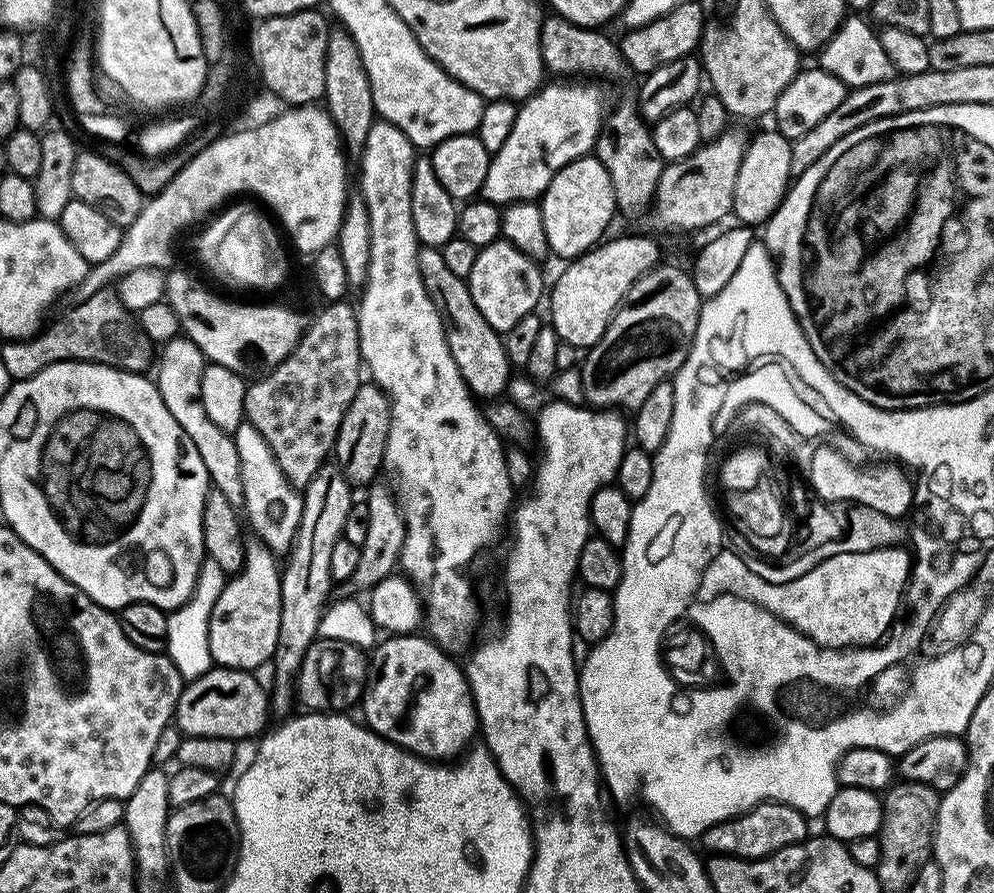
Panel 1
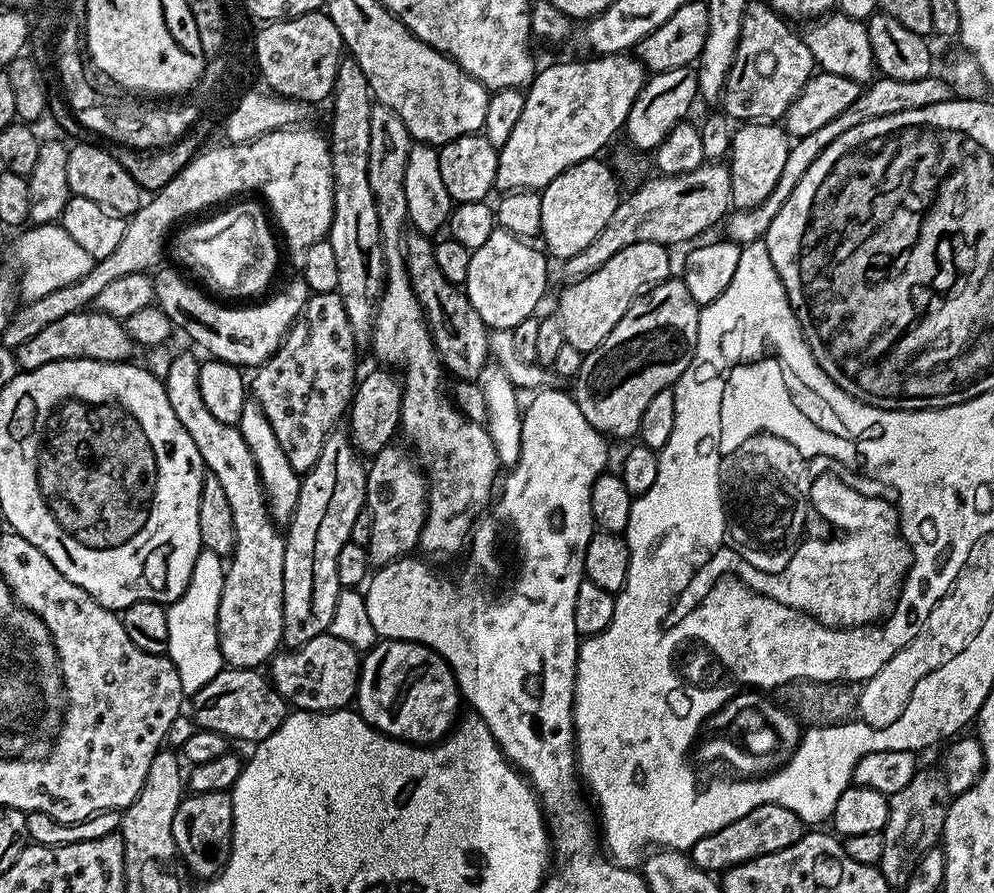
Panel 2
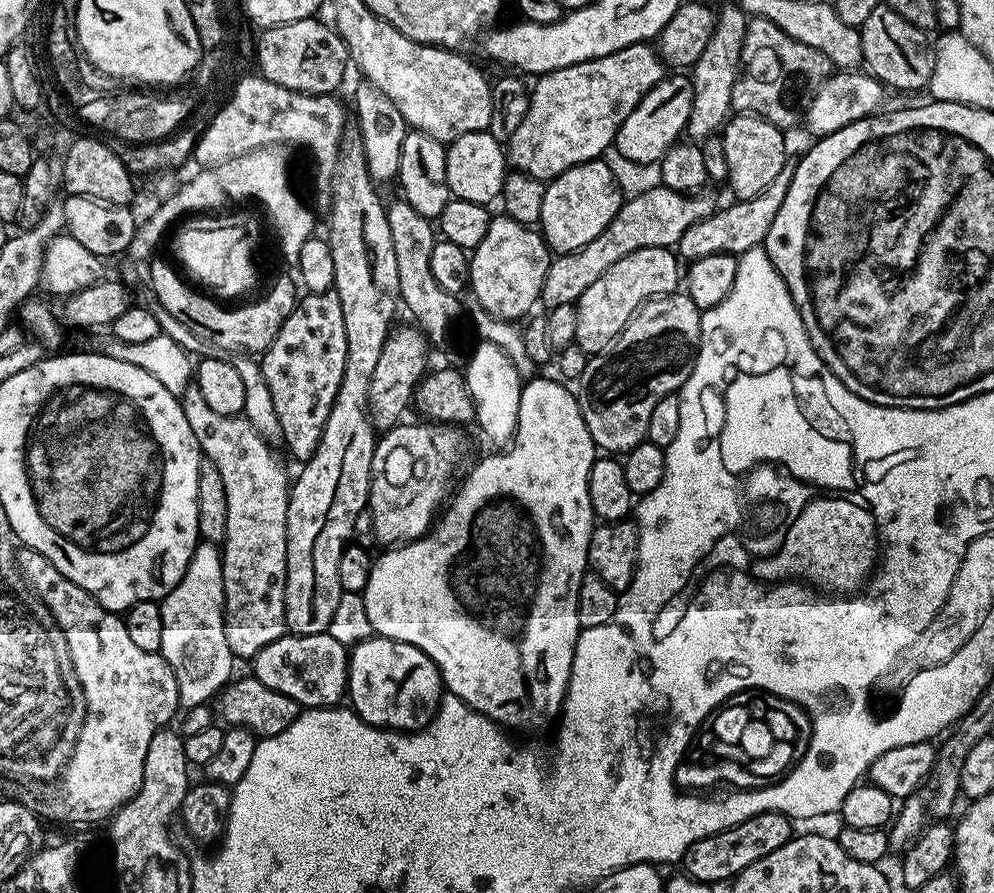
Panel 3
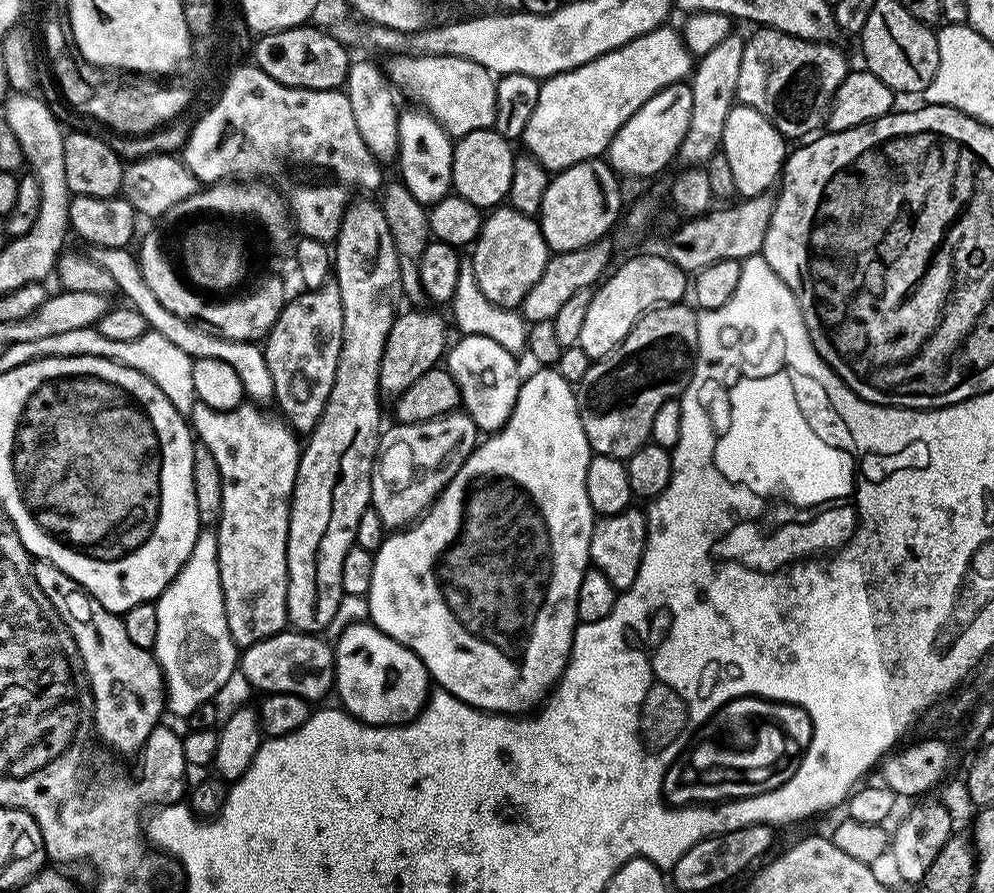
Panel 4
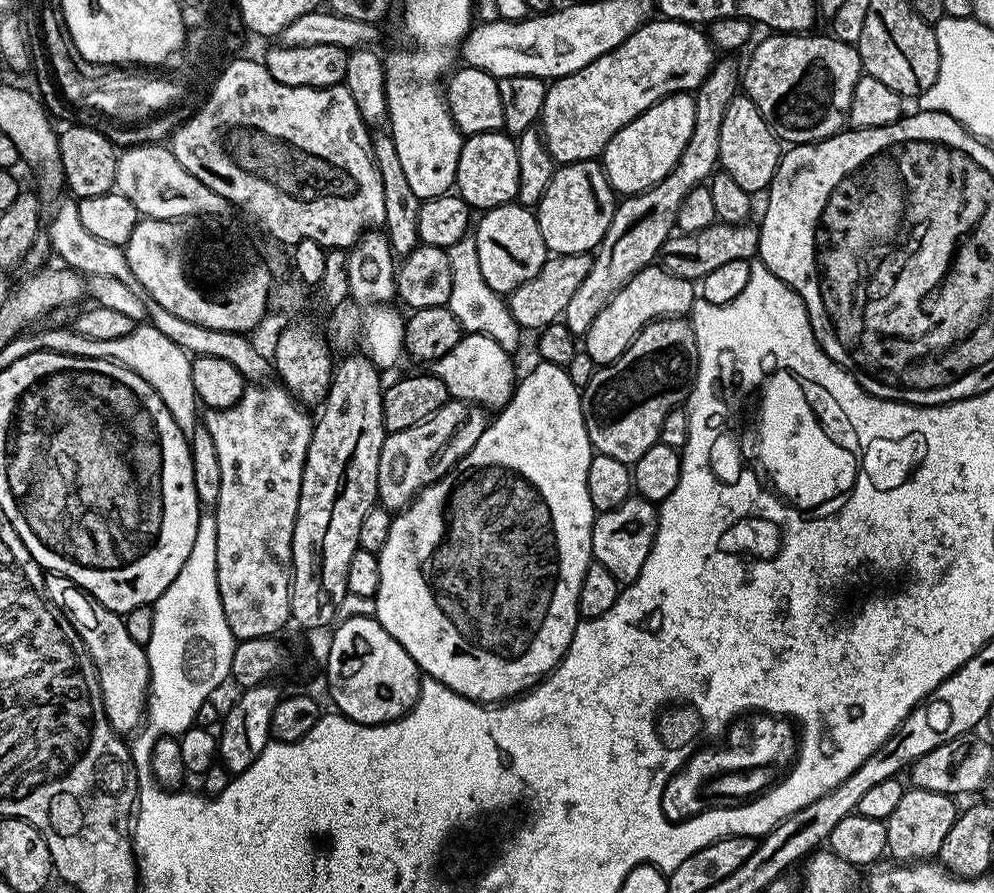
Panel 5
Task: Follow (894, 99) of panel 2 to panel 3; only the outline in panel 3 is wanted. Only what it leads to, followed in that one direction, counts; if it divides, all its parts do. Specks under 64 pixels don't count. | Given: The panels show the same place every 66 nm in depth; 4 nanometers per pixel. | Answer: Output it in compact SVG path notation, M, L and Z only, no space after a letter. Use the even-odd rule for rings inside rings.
M784 163L778 178L774 178L774 182L770 182L770 186L762 190L762 194L749 200L736 200L729 208L724 208L721 212L720 209L713 211L705 220L699 220L694 226L690 226L690 230L686 230L686 234L682 234L680 239L679 259L691 262L706 258L707 255L714 255L716 252L739 254L751 248L761 247L770 226L774 226L774 218L786 198L786 190L790 190L790 182L794 178L795 170L795 163Z

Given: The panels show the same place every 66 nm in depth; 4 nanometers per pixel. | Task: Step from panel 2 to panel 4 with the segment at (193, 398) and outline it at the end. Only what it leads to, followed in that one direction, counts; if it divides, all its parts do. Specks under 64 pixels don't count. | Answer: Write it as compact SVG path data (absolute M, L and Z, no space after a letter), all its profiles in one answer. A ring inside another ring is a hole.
M197 402L190 413L190 427L195 439L214 454L214 462L218 462L222 474L222 510L214 531L218 542L218 574L224 595L226 626L237 646L262 642L262 638L285 631L288 624L288 510L302 444L296 441L299 440L297 433L287 423L271 420L260 412L263 411L251 402L225 412Z

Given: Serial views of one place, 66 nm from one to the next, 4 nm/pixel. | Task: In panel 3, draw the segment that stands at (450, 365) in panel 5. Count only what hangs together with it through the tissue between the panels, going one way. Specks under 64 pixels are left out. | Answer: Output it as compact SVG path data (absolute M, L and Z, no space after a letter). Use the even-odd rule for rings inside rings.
M479 341L477 345L468 360L468 365L463 365L462 368L468 393L476 411L474 424L475 427L480 427L481 434L490 443L496 444L492 446L507 446L516 435L522 377L510 358L506 358L506 354L503 354L498 346L484 341Z

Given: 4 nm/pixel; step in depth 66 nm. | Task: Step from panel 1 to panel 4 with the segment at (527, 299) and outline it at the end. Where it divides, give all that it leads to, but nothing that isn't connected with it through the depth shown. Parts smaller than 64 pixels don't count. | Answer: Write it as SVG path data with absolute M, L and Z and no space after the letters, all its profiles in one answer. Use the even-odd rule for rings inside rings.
M507 206L497 207L485 215L480 236L471 252L470 267L474 278L478 278L482 294L498 306L515 309L523 305L526 294L530 294L530 286L542 278L542 270L546 270L550 255L539 223Z

